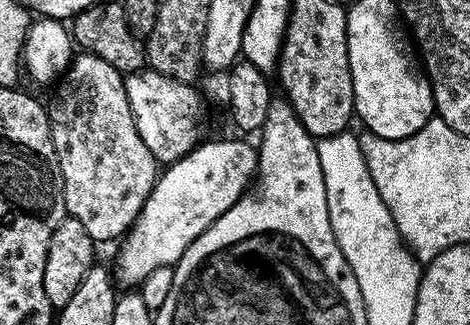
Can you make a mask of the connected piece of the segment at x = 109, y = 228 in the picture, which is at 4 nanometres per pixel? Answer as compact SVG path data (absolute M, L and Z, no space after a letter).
M83 52L68 65L51 104L49 100L51 137L63 175L67 216L81 222L96 242L118 241L131 231L157 179L157 161L137 134L124 79L124 73L109 66L105 58Z

